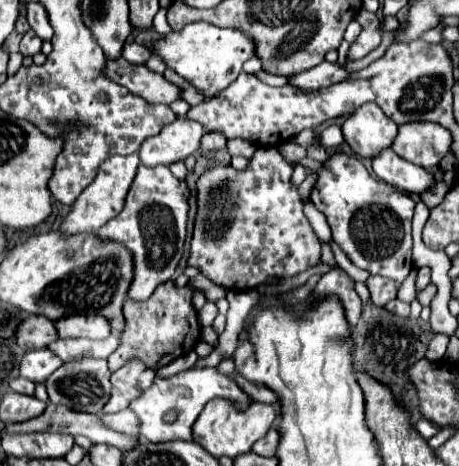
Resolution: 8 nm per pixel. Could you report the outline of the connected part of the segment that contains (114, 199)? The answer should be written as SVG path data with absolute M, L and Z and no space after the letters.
M138 154L112 156L106 162L102 162L96 180L76 198L76 202L70 208L70 212L62 220L60 232L64 236L96 234L98 228L102 228L106 222L110 222L112 218L116 218L118 212L122 212L122 208L124 208L124 200L126 200L126 194L128 194L128 188L130 188L134 176L136 176L136 166L138 164L140 164Z

